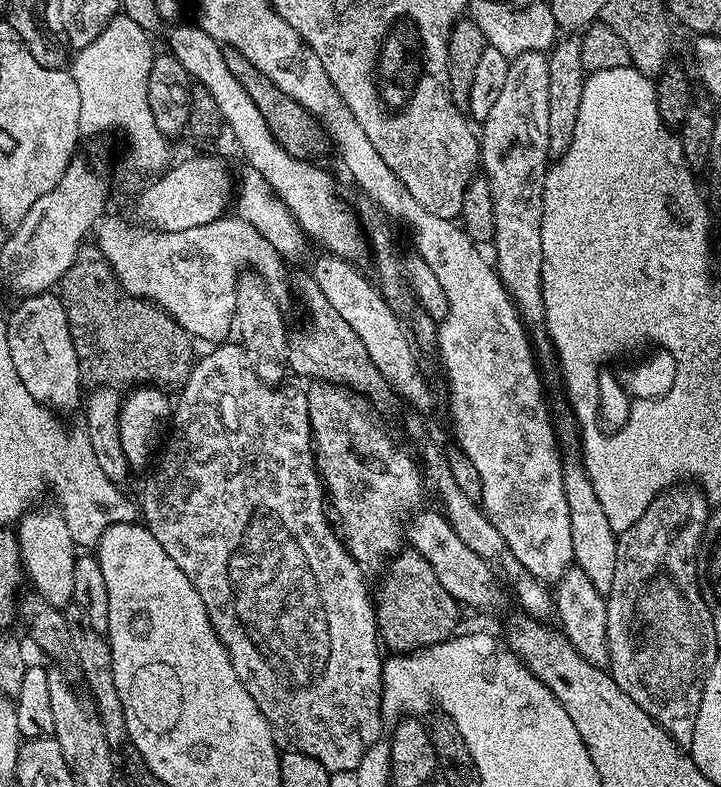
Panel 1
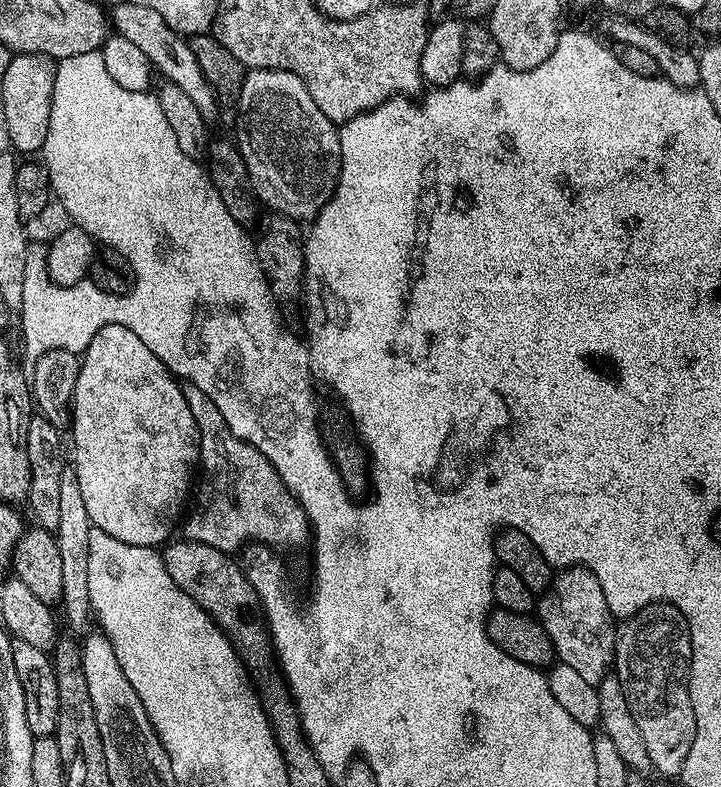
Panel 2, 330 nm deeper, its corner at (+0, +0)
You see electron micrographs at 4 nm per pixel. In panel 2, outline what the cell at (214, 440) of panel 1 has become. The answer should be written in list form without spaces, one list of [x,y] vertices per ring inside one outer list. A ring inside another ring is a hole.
[[[184,382],[181,383],[180,389],[186,398],[186,406],[190,406],[190,414],[194,414],[194,422],[198,426],[200,435],[198,483],[194,488],[194,499],[187,509],[186,519],[182,524],[183,535],[187,539],[209,544],[229,554],[235,553],[235,548],[243,549],[249,542],[255,542],[260,546],[271,546],[276,550],[296,548],[299,544],[307,545],[310,540],[308,515],[288,491],[284,479],[277,474],[274,466],[253,444],[249,444],[247,440],[239,440],[229,430],[222,414],[218,414],[214,402],[210,402],[210,398],[206,398],[206,394],[198,390],[198,386]]]

